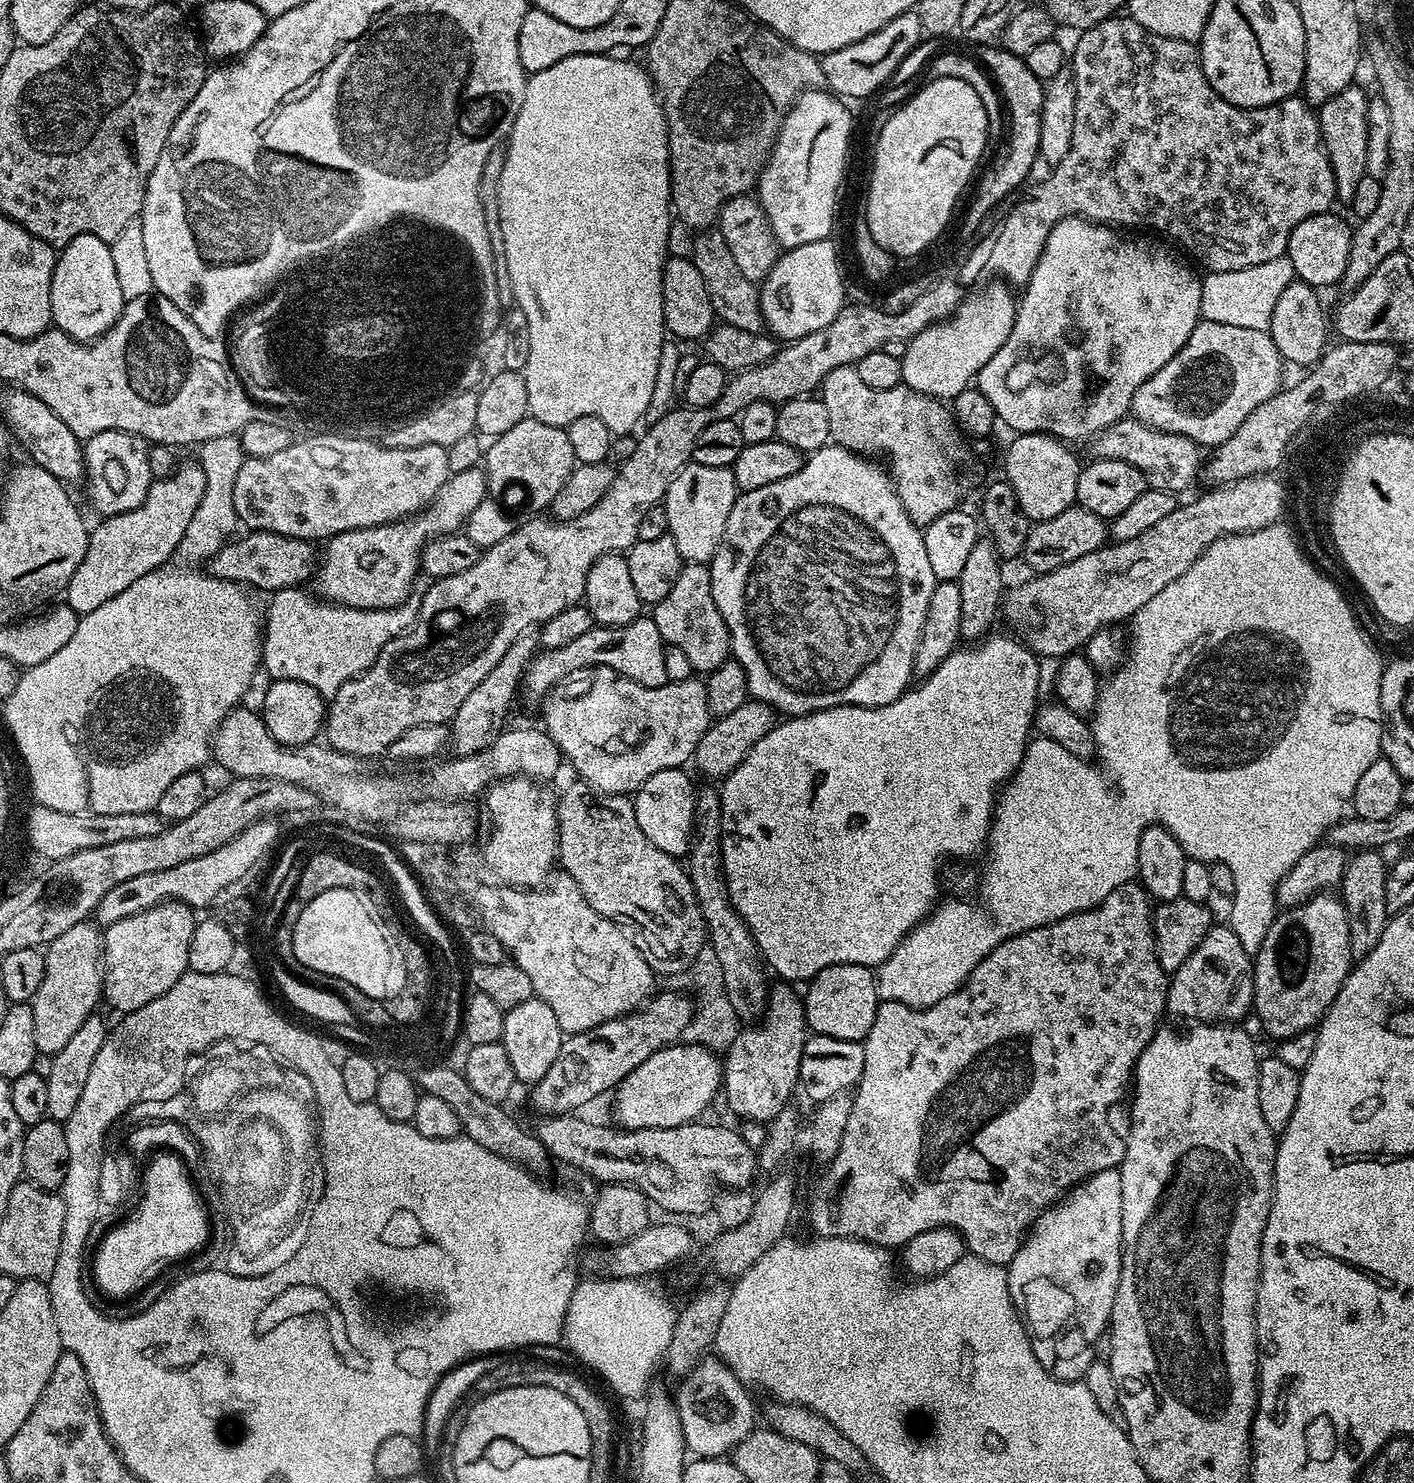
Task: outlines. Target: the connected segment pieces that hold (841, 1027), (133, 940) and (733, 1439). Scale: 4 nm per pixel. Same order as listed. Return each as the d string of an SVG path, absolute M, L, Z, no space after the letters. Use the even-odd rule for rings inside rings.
M857 964L826 966L826 970L807 981L808 993L803 993L804 1019L815 1035L858 1040L863 1042L874 1026L878 997L873 969Z
M165 900L153 908L107 925L102 932L102 996L106 1004L108 1000L110 1007L117 1008L117 1013L127 1014L166 994L166 990L170 990L170 986L188 971L190 934L194 934L197 919L197 913L188 905L178 900Z
M719 1358L701 1359L688 1376L679 1381L680 1393L675 1393L676 1408L680 1412L685 1449L701 1460L727 1457L743 1439L757 1427L753 1393Z

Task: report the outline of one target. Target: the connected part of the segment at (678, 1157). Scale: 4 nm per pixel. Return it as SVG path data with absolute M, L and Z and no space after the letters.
M580 1114L541 1115L539 1119L534 1125L534 1131L553 1161L561 1160L564 1164L586 1172L592 1179L600 1180L601 1185L630 1184L664 1212L677 1212L680 1216L700 1216L707 1208L709 1211L713 1207L722 1186L728 1190L744 1190L758 1176L757 1153L743 1141L735 1127L723 1128L720 1124L693 1122L669 1128L621 1130L616 1126L607 1128L604 1124L583 1120Z

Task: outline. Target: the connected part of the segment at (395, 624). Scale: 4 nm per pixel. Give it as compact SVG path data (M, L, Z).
M421 575L418 580L418 586L413 587L412 591L409 592L405 600L402 601L398 606L393 608L351 608L345 604L333 604L323 598L317 598L311 591L305 590L303 587L299 588L283 588L277 592L271 593L267 597L268 609L265 607L262 612L262 668L263 671L269 672L269 677L272 680L294 680L296 682L306 682L306 686L314 686L314 690L318 690L326 698L332 697L336 691L338 691L341 686L344 685L348 680L353 680L356 676L360 675L361 672L372 665L374 658L378 658L378 654L382 650L382 646L386 646L386 642L390 642L394 638L398 638L398 634L402 634L406 629L413 624L418 618L418 610L422 606L422 598L424 597L424 592L430 590L432 585L432 577Z

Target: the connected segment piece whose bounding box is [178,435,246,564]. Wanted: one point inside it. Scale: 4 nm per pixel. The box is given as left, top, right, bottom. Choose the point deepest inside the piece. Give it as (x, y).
(220, 459)

